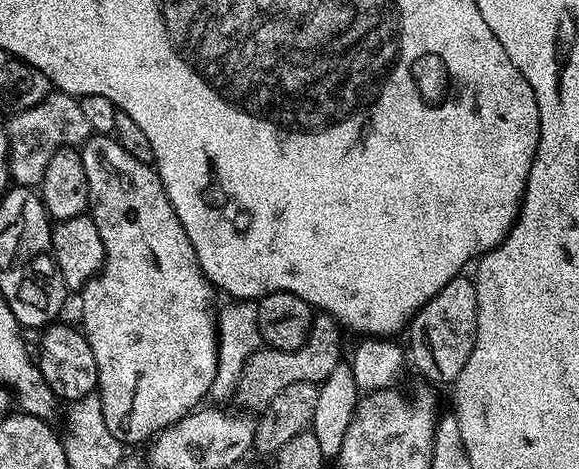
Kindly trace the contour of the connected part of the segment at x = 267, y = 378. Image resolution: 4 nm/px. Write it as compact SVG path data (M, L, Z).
M319 312L314 318L314 328L311 329L306 341L296 351L280 351L269 347L262 347L250 357L246 369L238 381L236 398L243 410L261 411L270 404L284 387L292 387L292 383L312 383L318 385L335 367L343 360L342 357L342 336L344 330L338 320L332 315Z

